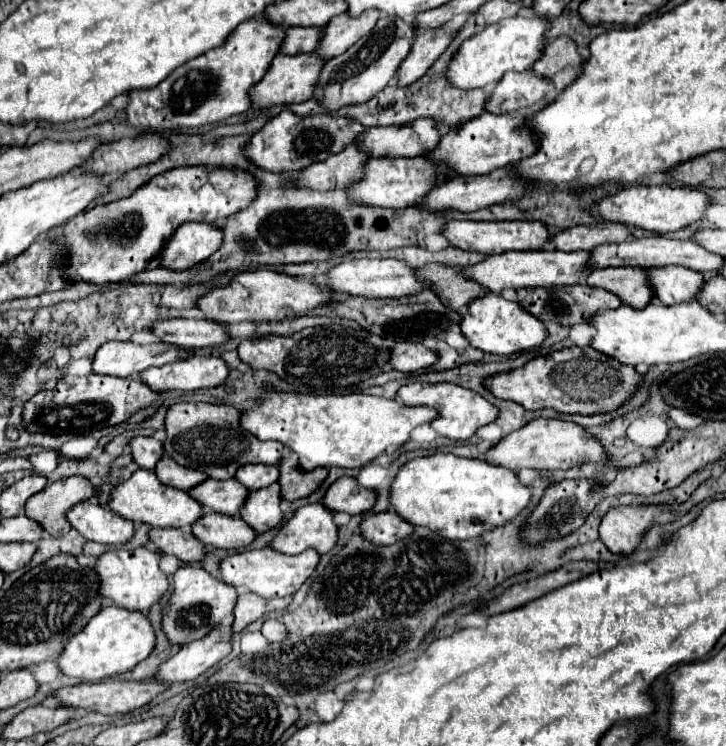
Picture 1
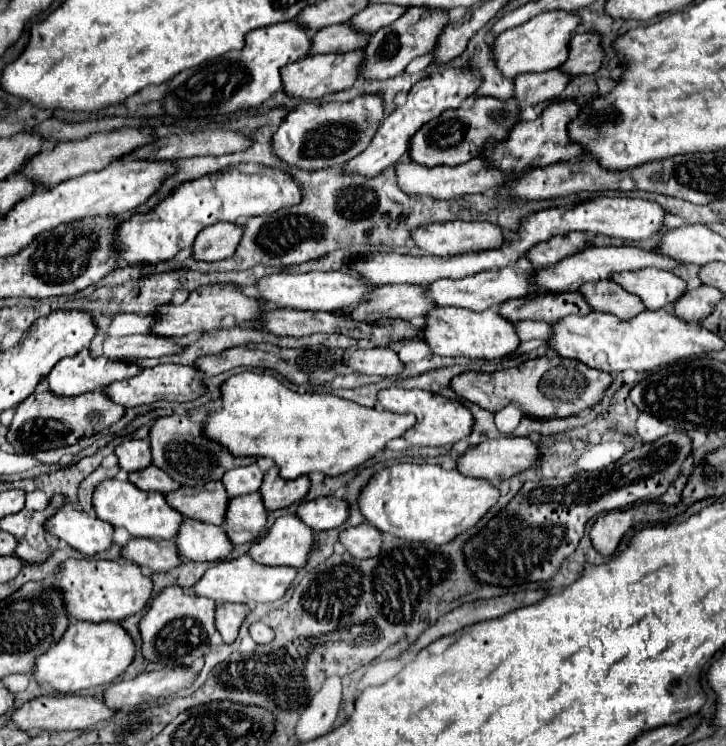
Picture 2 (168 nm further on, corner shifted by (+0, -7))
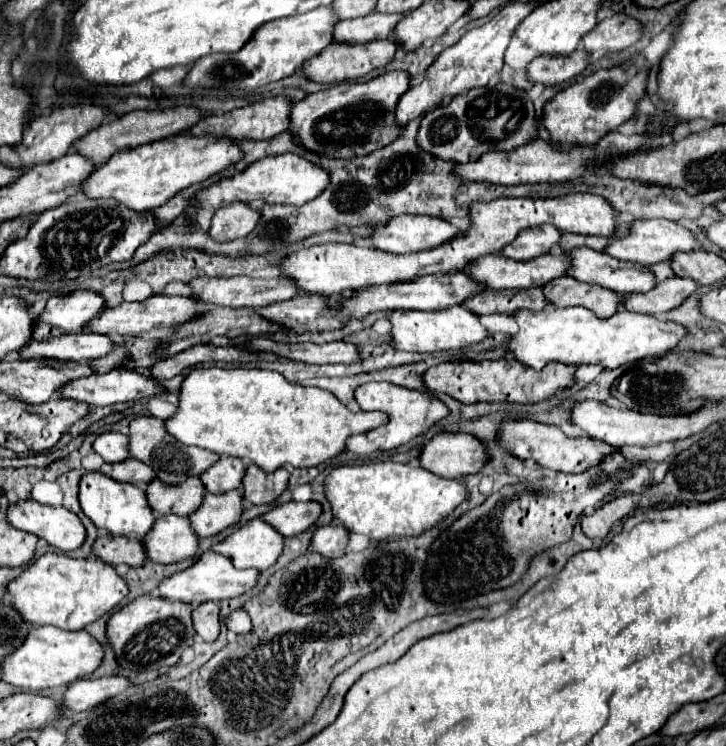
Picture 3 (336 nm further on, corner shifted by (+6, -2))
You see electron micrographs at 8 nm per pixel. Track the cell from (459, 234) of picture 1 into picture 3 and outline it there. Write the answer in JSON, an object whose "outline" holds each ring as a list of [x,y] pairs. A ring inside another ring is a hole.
{"outline":[[[400,215],[392,217],[386,227],[376,231],[372,241],[378,249],[388,253],[416,253],[444,245],[462,233],[462,229],[438,217]]]}

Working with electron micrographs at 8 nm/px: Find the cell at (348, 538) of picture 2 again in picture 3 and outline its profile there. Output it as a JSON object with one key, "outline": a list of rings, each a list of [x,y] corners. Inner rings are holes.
{"outline":[[[332,523],[332,525],[316,529],[316,533],[312,537],[312,547],[320,555],[334,559],[334,557],[342,557],[346,553],[348,539],[350,539],[350,531],[344,525]]]}

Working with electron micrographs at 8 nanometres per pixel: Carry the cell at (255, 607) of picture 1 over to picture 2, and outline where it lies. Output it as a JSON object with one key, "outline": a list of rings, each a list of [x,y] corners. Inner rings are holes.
{"outline":[[[218,604],[214,626],[226,644],[232,644],[248,614],[248,606],[242,604]]]}

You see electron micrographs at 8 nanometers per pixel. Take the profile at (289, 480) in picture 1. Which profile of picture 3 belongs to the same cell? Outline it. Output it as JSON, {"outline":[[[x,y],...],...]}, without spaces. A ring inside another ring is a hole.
{"outline":[[[250,465],[244,475],[244,497],[254,505],[270,505],[288,489],[290,473],[286,469],[276,469],[276,473],[266,473],[258,465]]]}

